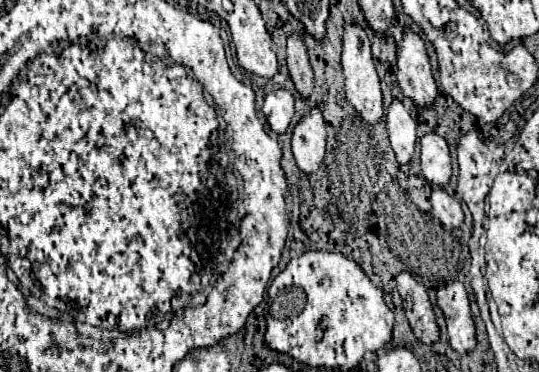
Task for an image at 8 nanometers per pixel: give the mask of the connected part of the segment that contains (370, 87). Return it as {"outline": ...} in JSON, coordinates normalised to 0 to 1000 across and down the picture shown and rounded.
{"outline":[[[642,65],[638,97],[635,97],[635,188],[642,210],[642,263],[646,274],[668,301],[668,312],[698,333],[709,317],[709,247],[705,247],[705,210],[694,183],[690,140],[686,140],[686,108],[672,70],[664,65]]]}

